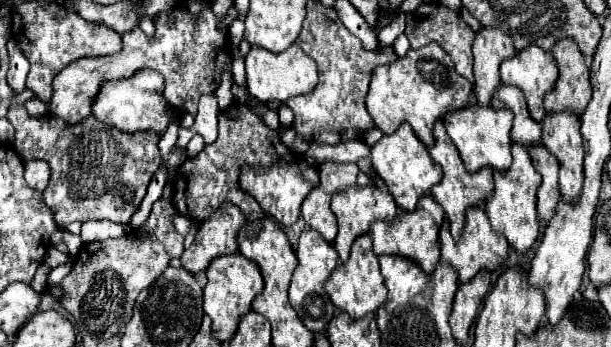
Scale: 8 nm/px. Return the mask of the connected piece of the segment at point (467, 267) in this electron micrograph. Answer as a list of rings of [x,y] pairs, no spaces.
[[[478,207],[466,209],[466,221],[464,221],[464,229],[462,229],[460,239],[454,239],[450,235],[446,221],[442,223],[438,237],[440,237],[440,253],[442,253],[440,259],[444,263],[450,263],[458,271],[458,277],[462,283],[470,281],[482,267],[494,271],[500,263],[504,263],[504,259],[508,259],[508,241],[504,241],[504,237],[500,237],[498,233],[492,231],[486,213]]]

